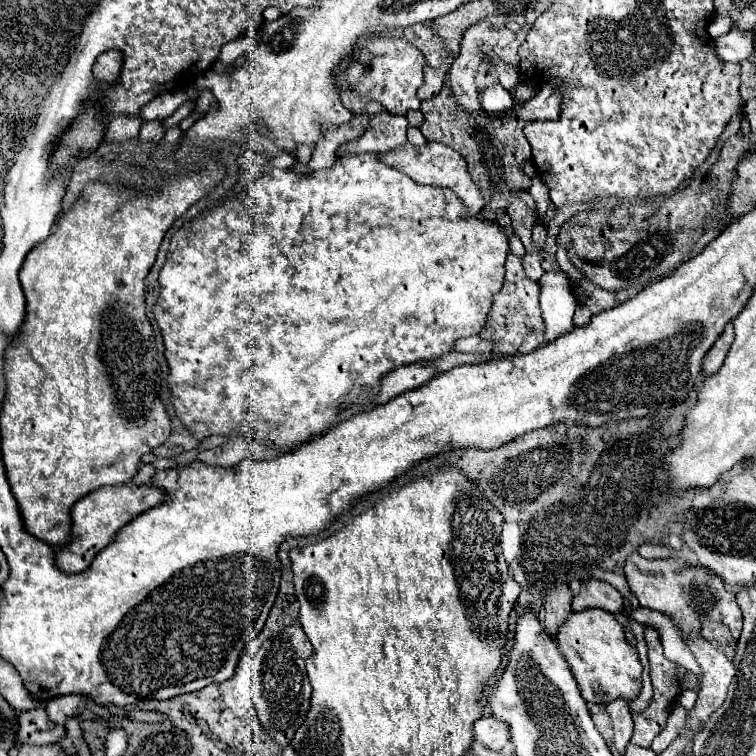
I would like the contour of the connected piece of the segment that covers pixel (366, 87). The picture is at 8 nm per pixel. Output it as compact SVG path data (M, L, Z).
M370 36L360 48L358 58L346 70L346 78L354 84L354 92L362 98L376 100L384 110L392 114L406 114L408 110L420 110L420 100L416 90L424 82L424 54L412 44L392 36Z

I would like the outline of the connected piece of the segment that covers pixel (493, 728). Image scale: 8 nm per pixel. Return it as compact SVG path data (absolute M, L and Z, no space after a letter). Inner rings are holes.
M494 716L480 718L474 722L474 740L486 744L492 750L502 750L510 742L508 724L502 720L496 720Z

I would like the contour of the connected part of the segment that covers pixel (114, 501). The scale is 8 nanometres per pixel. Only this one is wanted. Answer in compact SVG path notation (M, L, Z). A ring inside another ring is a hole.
M126 484L104 486L100 490L90 492L88 496L78 500L70 510L70 518L72 518L70 542L56 550L56 566L66 574L84 572L90 566L90 562L94 560L94 556L114 540L116 532L124 524L128 524L128 520L136 518L138 514L142 514L148 508L154 508L162 500L164 500L164 492L150 486L150 484L142 484L142 486L126 486Z

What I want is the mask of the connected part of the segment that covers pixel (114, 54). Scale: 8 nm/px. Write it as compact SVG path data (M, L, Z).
M108 50L96 58L96 64L92 68L92 74L96 80L112 86L118 82L120 70L122 70L122 52L120 50Z

